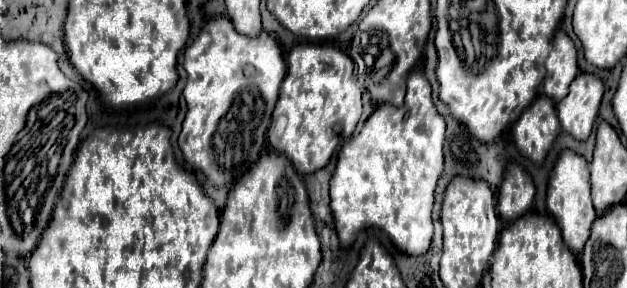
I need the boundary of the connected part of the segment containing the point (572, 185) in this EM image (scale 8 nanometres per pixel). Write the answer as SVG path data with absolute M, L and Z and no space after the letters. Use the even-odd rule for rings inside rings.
M564 150L550 174L550 186L548 186L548 210L554 216L556 224L562 230L564 242L566 246L574 252L574 254L582 254L584 244L588 240L592 222L596 218L592 200L590 200L590 174L588 174L588 164L586 160L572 152L572 150Z

